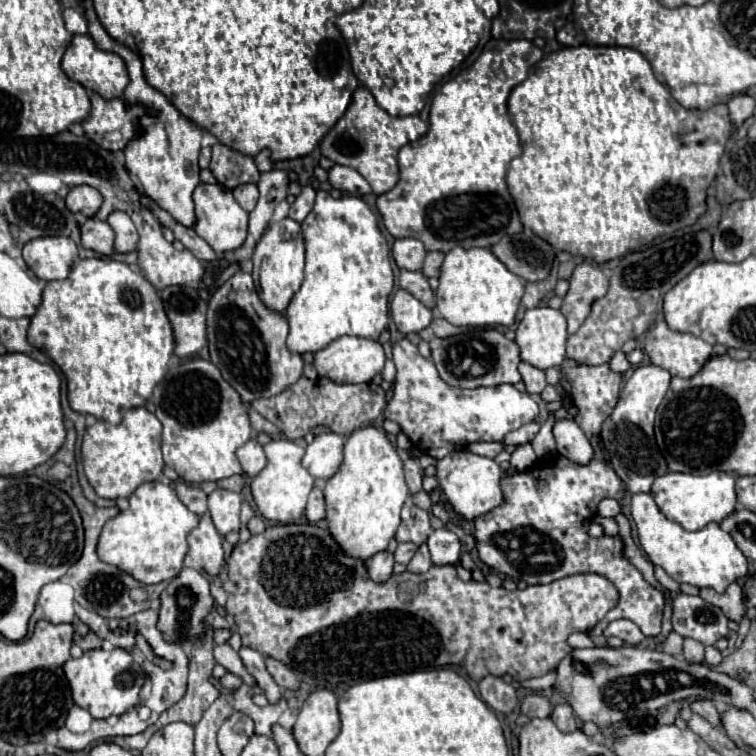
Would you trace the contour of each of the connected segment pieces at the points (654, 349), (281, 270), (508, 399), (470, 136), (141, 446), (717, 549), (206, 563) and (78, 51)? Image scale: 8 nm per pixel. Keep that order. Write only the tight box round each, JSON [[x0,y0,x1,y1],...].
[[645,320,711,376],[251,218,305,312],[385,338,539,450],[377,40,543,252],[81,408,163,498],[631,494,747,592],[187,514,225,576],[61,34,129,100]]

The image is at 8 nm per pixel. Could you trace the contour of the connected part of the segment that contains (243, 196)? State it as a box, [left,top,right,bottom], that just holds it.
[233,184,259,212]

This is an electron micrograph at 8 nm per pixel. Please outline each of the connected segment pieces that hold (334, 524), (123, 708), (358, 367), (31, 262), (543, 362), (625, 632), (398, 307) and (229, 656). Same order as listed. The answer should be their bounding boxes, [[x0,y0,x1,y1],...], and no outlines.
[[323,426,407,560],[63,648,147,720],[313,336,385,384],[23,236,77,280],[515,306,567,368],[603,620,643,644],[391,290,433,332],[215,644,255,686]]

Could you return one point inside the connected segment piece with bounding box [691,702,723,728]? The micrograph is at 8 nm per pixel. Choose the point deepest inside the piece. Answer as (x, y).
(706, 709)

